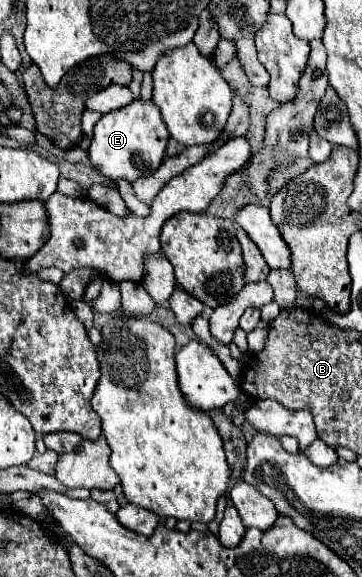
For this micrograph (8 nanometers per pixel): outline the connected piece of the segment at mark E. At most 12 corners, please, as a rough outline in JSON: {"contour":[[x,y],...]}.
{"contour":[[151,102],[101,116],[87,156],[107,180],[149,176],[169,132]]}

